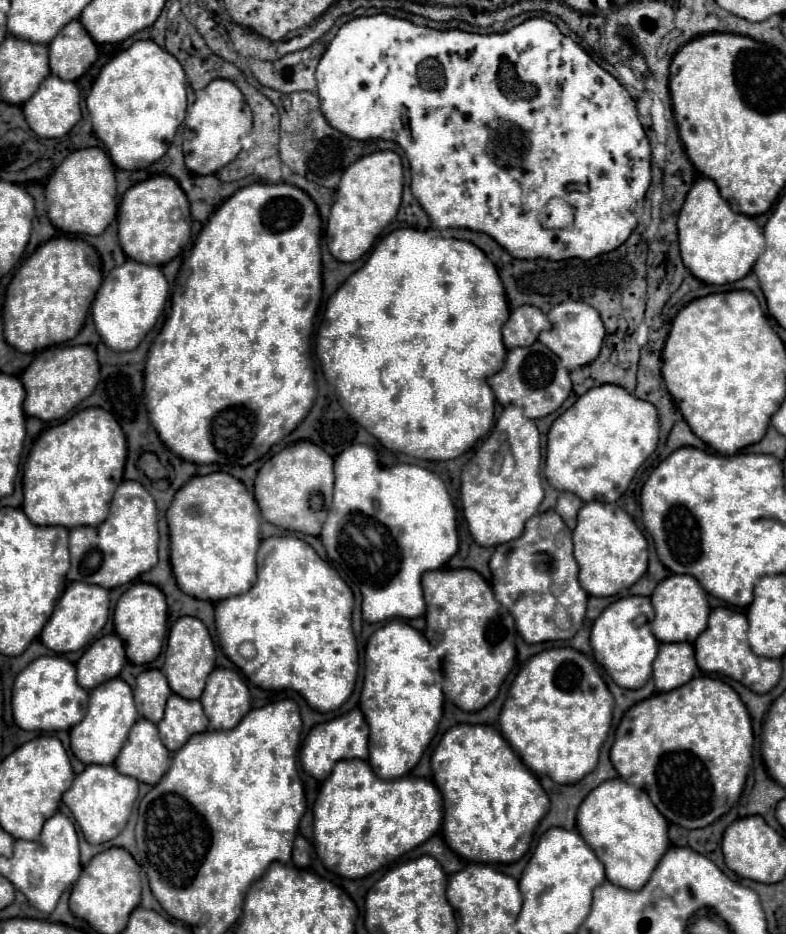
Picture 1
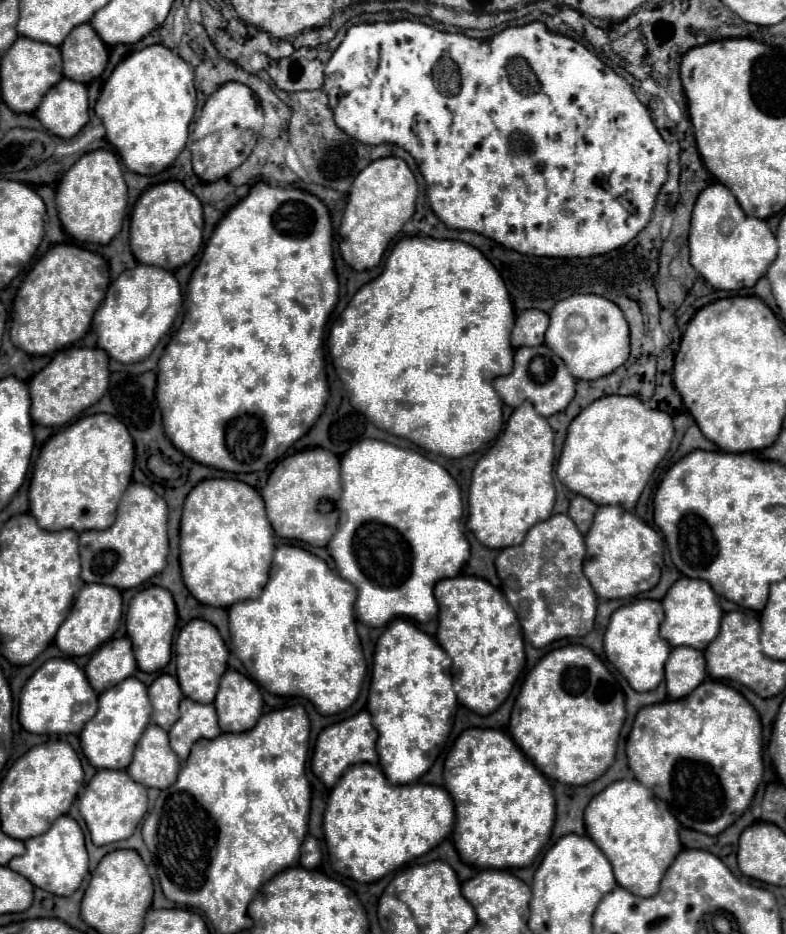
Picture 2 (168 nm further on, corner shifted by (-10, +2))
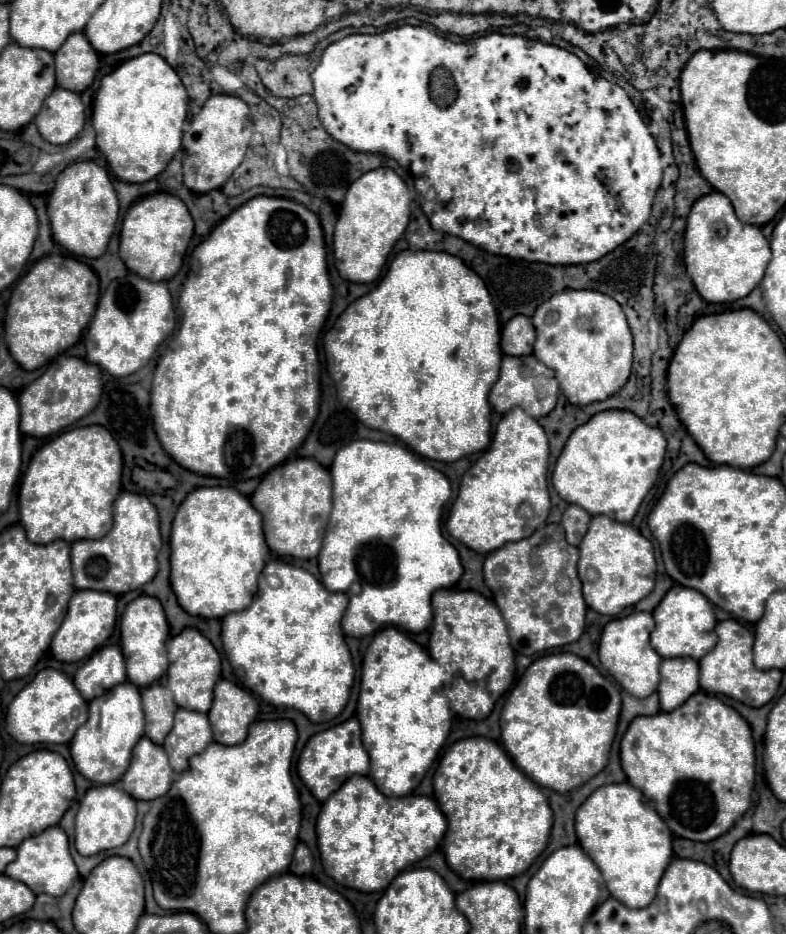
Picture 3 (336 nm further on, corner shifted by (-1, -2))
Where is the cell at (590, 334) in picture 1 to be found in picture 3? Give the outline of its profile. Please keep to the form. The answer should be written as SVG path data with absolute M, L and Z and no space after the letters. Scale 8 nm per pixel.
M588 289L560 291L538 305L536 313L532 315L532 325L536 329L536 359L554 369L560 391L574 407L586 407L588 403L604 401L616 395L616 391L620 391L620 387L628 383L628 375L632 373L632 335L620 303L616 303L616 299L612 299L610 295Z

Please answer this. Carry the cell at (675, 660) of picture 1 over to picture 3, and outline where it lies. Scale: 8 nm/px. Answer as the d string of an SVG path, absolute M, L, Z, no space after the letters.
M690 657L664 659L660 665L660 709L674 711L698 691L698 661Z

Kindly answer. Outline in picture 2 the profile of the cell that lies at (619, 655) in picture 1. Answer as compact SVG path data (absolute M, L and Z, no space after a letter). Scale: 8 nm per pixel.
M639 599L619 607L605 631L605 655L615 669L629 681L635 691L653 691L663 681L663 667L669 657L671 645L661 639L659 625L663 621L663 607L655 599Z

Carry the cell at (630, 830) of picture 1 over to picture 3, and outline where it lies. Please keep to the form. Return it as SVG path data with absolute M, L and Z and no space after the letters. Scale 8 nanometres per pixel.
M630 783L598 787L576 811L576 835L580 847L600 867L614 899L630 909L652 903L656 887L672 861L672 831L636 787Z

